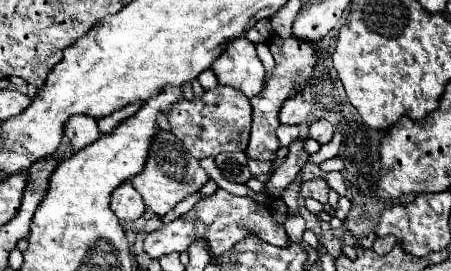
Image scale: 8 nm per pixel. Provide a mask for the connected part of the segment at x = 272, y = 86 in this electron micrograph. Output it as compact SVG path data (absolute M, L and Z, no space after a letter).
M272 37L266 45L276 61L276 67L266 73L262 91L250 99L250 103L252 103L252 133L250 133L250 143L246 147L246 155L252 159L276 161L276 151L280 149L280 143L276 137L276 129L280 127L280 121L278 121L280 107L284 105L286 99L290 99L292 95L300 93L306 87L308 77L312 77L312 71L316 69L320 45L304 45L304 41L296 41L296 37L286 37L286 39Z

